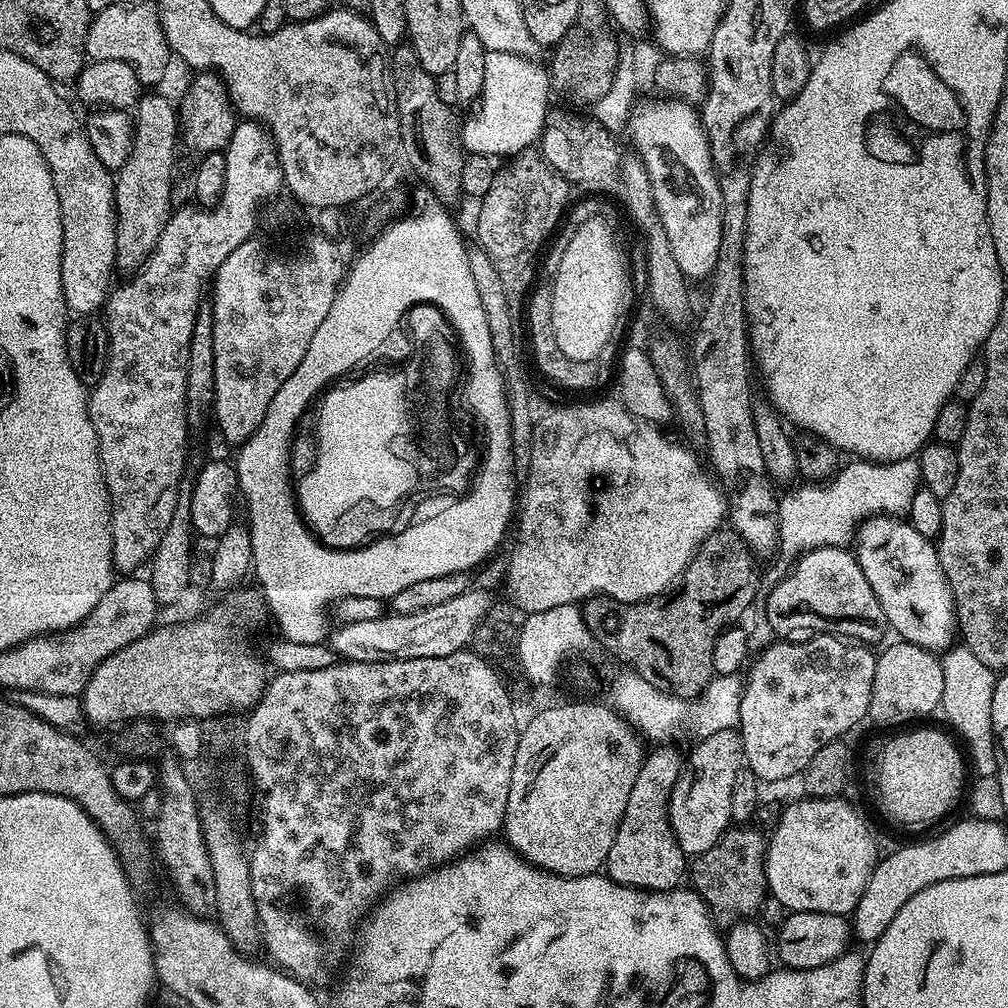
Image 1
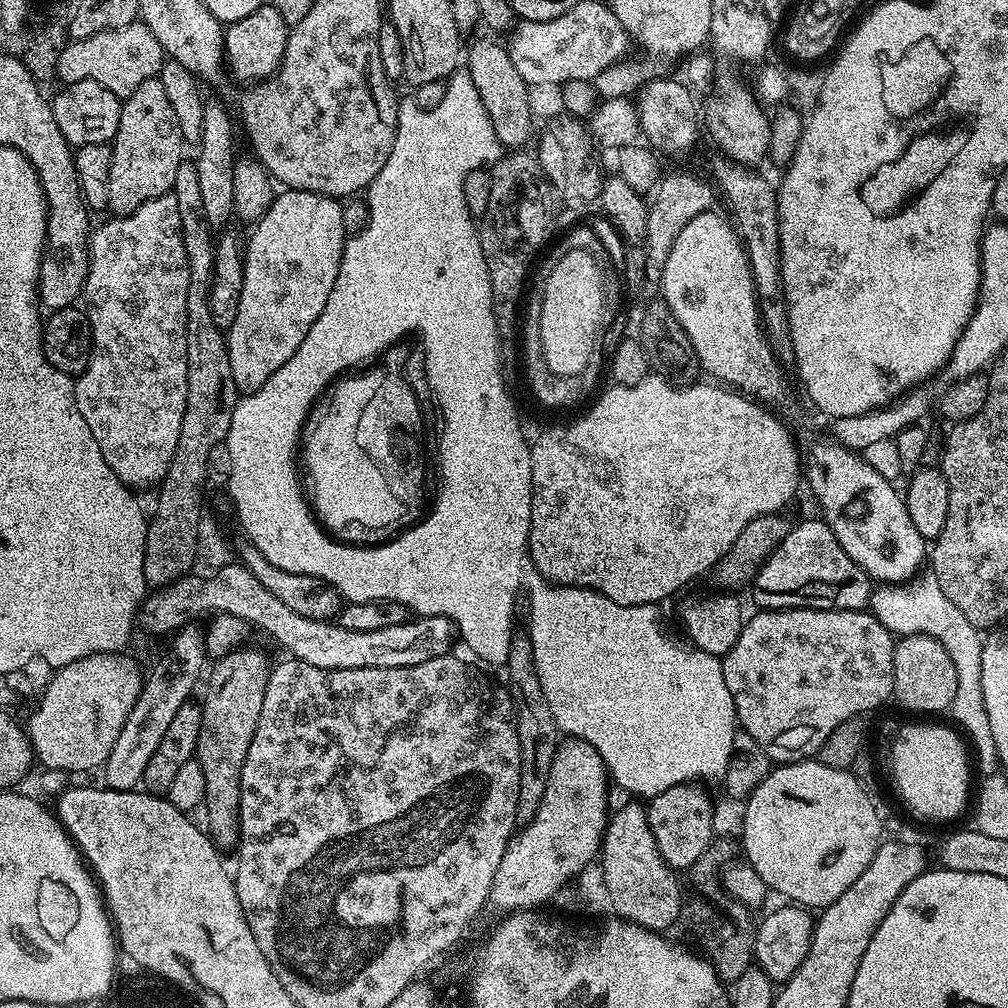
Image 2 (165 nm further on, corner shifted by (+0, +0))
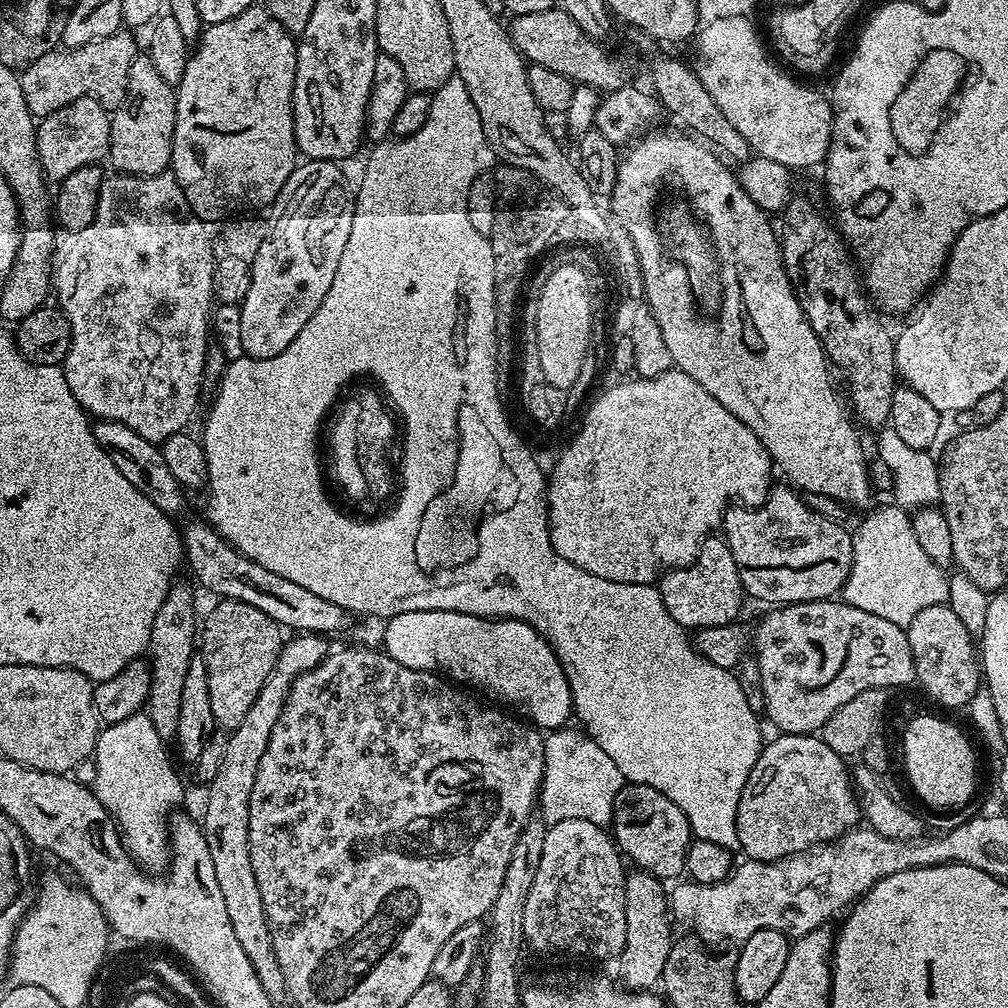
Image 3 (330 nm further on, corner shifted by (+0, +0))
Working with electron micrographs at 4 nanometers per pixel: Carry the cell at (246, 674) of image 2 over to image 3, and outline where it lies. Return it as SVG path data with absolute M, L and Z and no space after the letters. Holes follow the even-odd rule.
M220 600L209 612L200 630L200 655L206 662L210 682L210 706L219 729L233 731L244 720L262 686L269 678L284 645L283 629L268 614L262 613L249 603L237 600Z

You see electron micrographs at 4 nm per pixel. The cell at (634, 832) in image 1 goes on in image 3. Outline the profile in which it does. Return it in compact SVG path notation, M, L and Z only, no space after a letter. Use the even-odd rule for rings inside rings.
M632 870L627 873L624 881L624 893L626 894L626 946L620 951L618 963L620 963L619 983L628 990L652 990L660 984L660 975L666 966L666 958L670 958L672 941L674 939L674 921L670 915L670 896L665 885L657 880L649 872Z

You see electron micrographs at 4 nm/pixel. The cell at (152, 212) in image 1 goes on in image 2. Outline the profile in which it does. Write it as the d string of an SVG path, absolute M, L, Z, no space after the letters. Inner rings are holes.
M158 78L142 82L134 94L120 105L120 121L115 140L110 144L110 190L108 208L116 214L138 210L140 204L171 193L174 174L182 163L186 143L178 126L177 115Z

